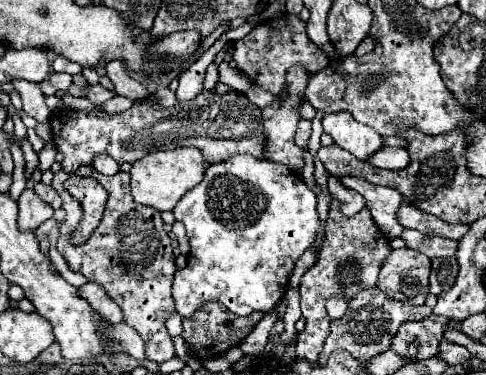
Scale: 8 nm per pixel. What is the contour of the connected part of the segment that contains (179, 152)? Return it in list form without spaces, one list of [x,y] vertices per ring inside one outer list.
[[[195,147],[149,153],[143,159],[135,161],[129,171],[133,199],[141,205],[155,207],[157,211],[171,211],[189,189],[201,183],[203,173],[205,173],[205,161],[203,161],[203,155]]]

